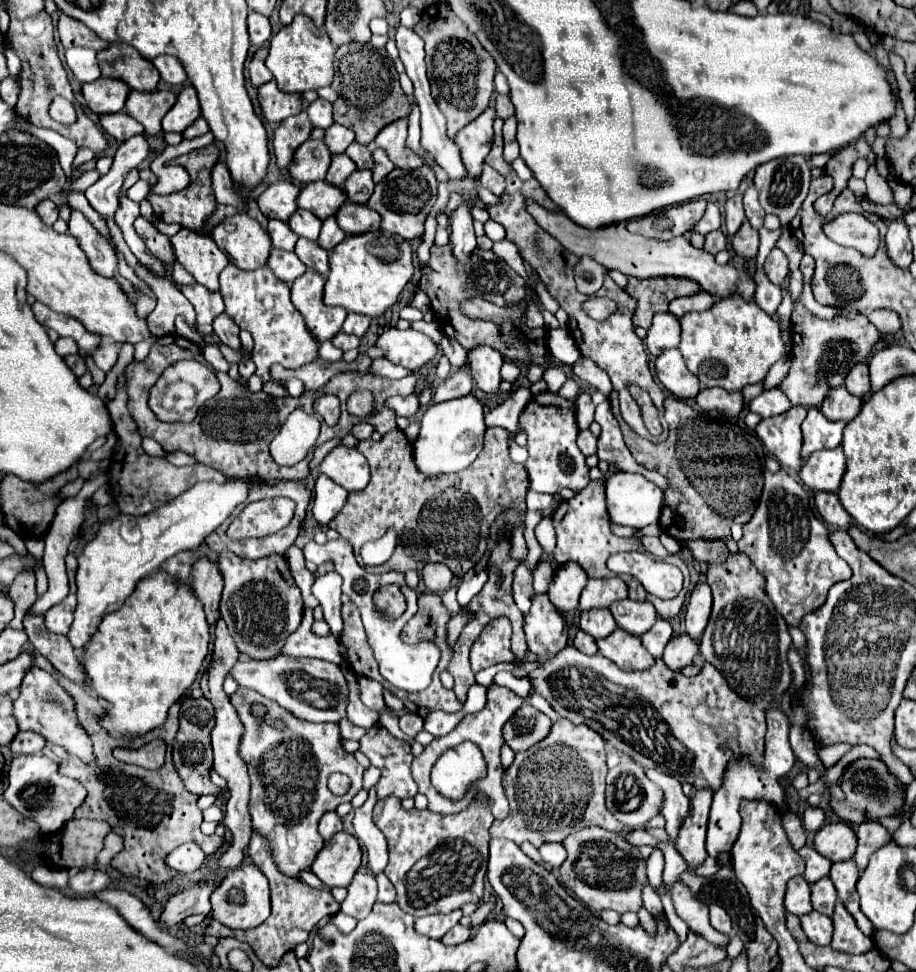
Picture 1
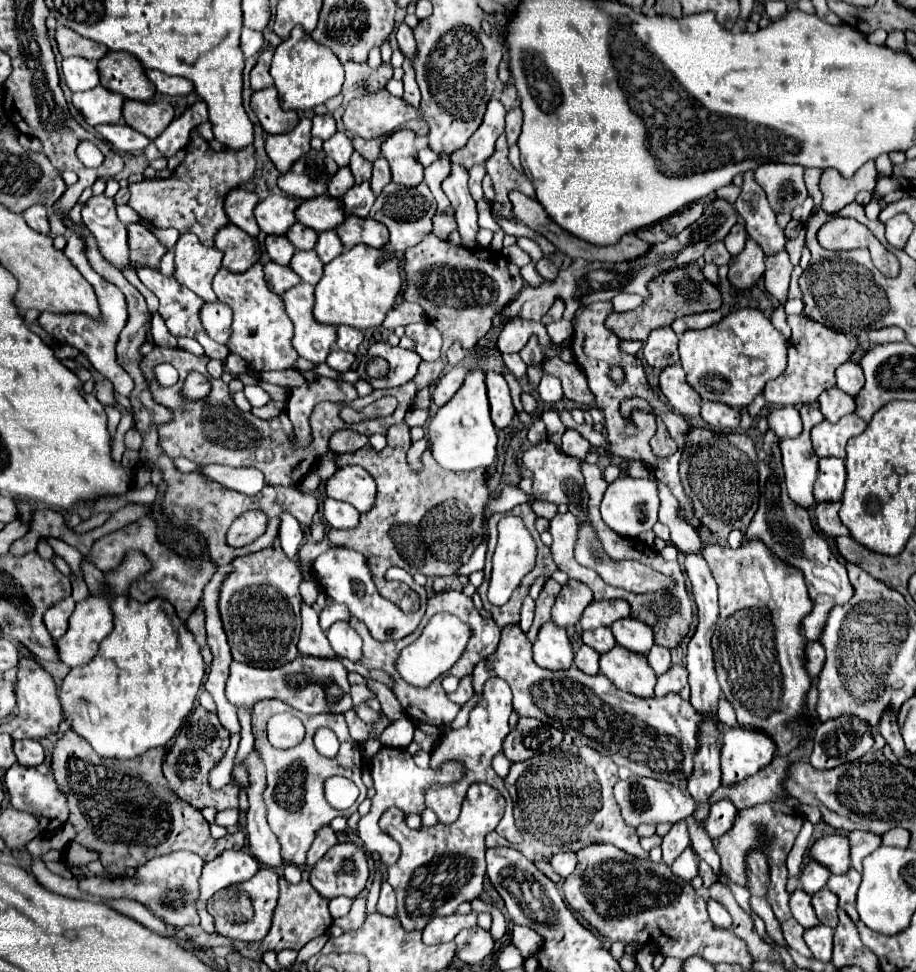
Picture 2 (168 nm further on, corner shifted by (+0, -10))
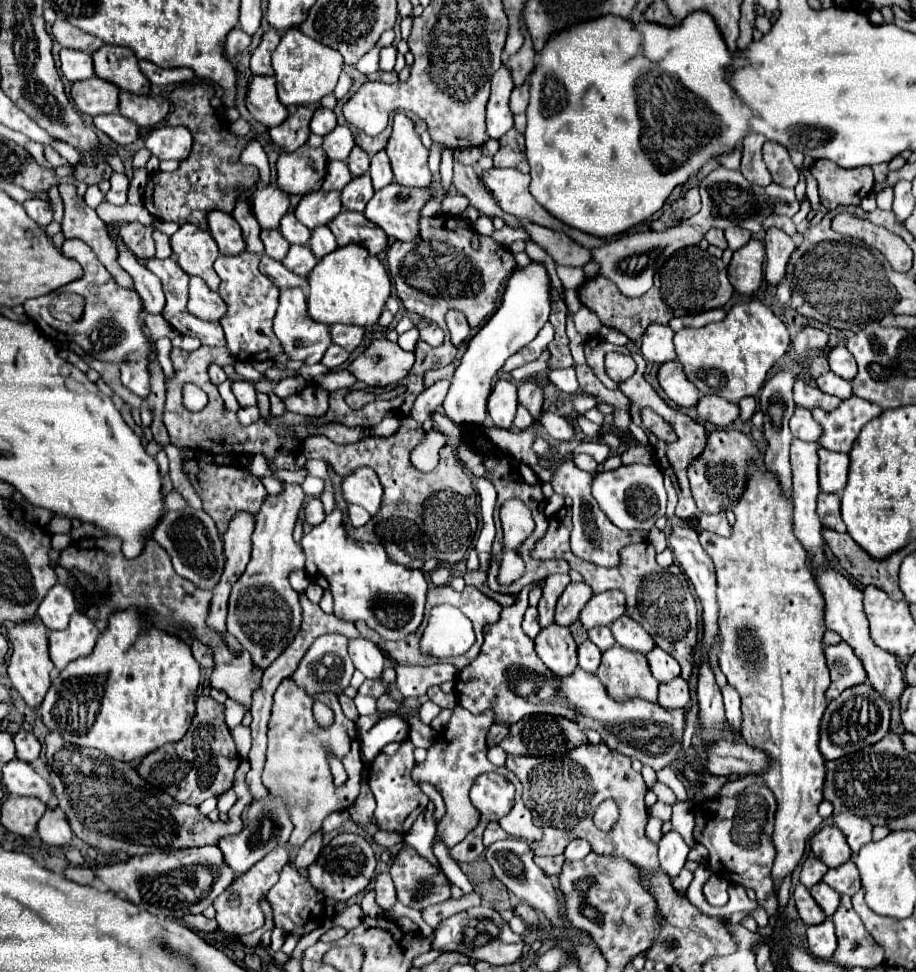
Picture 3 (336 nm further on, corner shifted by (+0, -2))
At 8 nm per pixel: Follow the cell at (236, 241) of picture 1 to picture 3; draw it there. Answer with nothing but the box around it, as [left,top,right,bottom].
[208,210,246,256]

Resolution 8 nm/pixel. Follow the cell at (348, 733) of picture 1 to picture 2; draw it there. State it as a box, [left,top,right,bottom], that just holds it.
[346,710,370,742]

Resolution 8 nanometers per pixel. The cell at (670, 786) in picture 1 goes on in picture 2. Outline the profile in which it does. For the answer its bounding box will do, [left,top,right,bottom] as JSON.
[662,822,690,866]

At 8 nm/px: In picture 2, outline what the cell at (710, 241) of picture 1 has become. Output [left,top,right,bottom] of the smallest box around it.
[704,242,732,266]

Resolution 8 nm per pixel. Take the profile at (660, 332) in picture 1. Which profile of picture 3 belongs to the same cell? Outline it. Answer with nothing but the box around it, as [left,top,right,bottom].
[642,324,676,364]

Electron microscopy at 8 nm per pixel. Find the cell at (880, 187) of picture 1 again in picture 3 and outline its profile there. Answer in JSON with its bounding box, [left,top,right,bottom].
[810,160,874,210]

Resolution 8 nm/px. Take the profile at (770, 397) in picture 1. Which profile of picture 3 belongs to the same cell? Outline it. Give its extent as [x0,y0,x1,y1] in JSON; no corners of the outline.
[790,406,822,442]

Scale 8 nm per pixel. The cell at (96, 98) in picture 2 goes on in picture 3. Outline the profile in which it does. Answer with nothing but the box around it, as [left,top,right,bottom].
[70,76,120,116]

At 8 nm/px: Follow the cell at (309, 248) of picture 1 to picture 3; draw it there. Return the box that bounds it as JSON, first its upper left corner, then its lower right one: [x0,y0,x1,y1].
[282,244,316,276]

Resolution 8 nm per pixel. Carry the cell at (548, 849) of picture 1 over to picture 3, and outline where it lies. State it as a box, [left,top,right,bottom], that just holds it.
[564,840,592,860]

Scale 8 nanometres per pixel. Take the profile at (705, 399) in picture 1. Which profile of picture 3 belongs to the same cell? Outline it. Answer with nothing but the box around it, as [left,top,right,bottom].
[696,396,740,428]

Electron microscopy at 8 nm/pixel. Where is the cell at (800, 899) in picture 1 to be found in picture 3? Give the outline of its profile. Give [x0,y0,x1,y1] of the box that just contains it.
[794,884,826,924]

